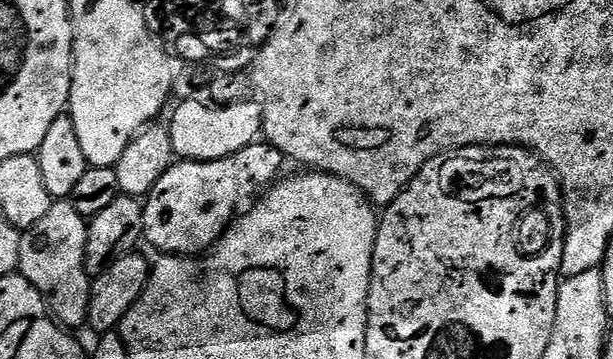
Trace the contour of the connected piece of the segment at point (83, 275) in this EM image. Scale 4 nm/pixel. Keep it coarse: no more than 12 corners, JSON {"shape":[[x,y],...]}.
{"shape":[[57,199],[20,237],[19,275],[84,328],[88,220]]}

